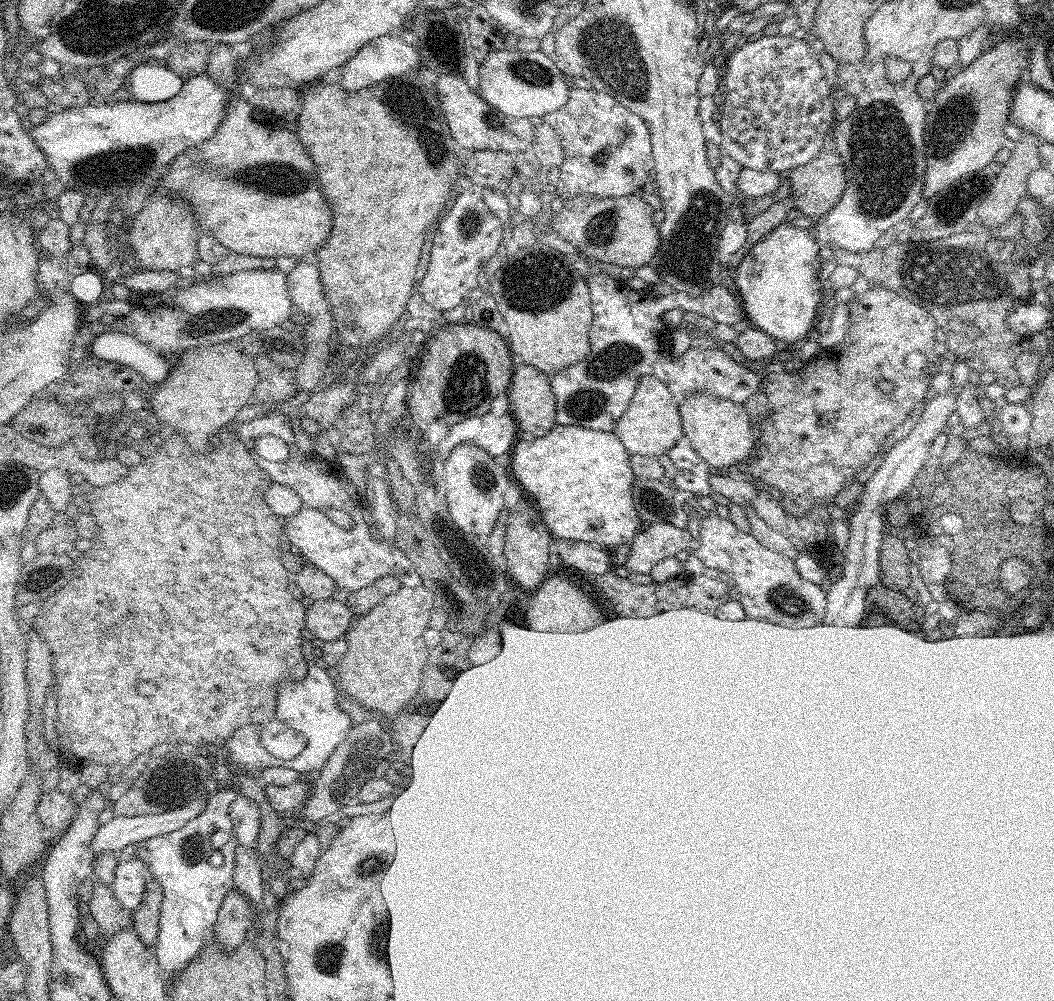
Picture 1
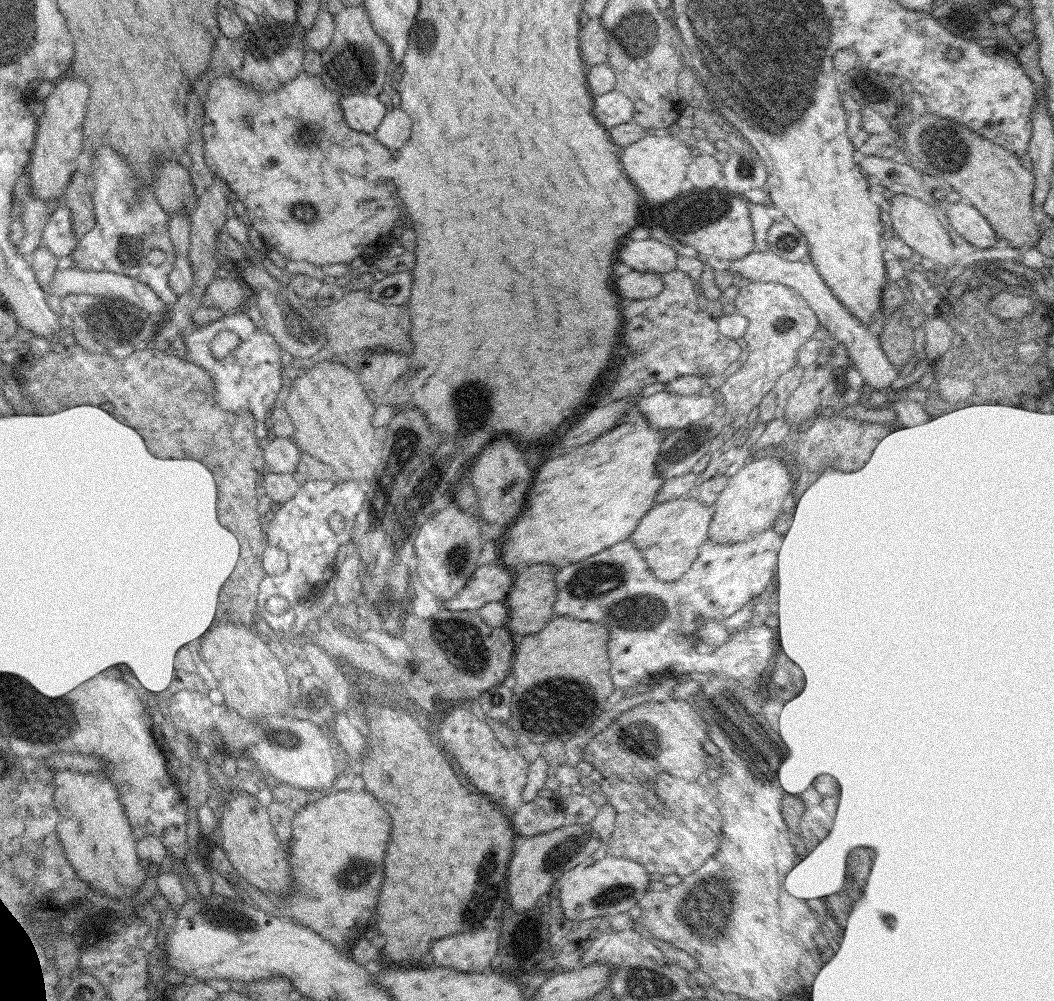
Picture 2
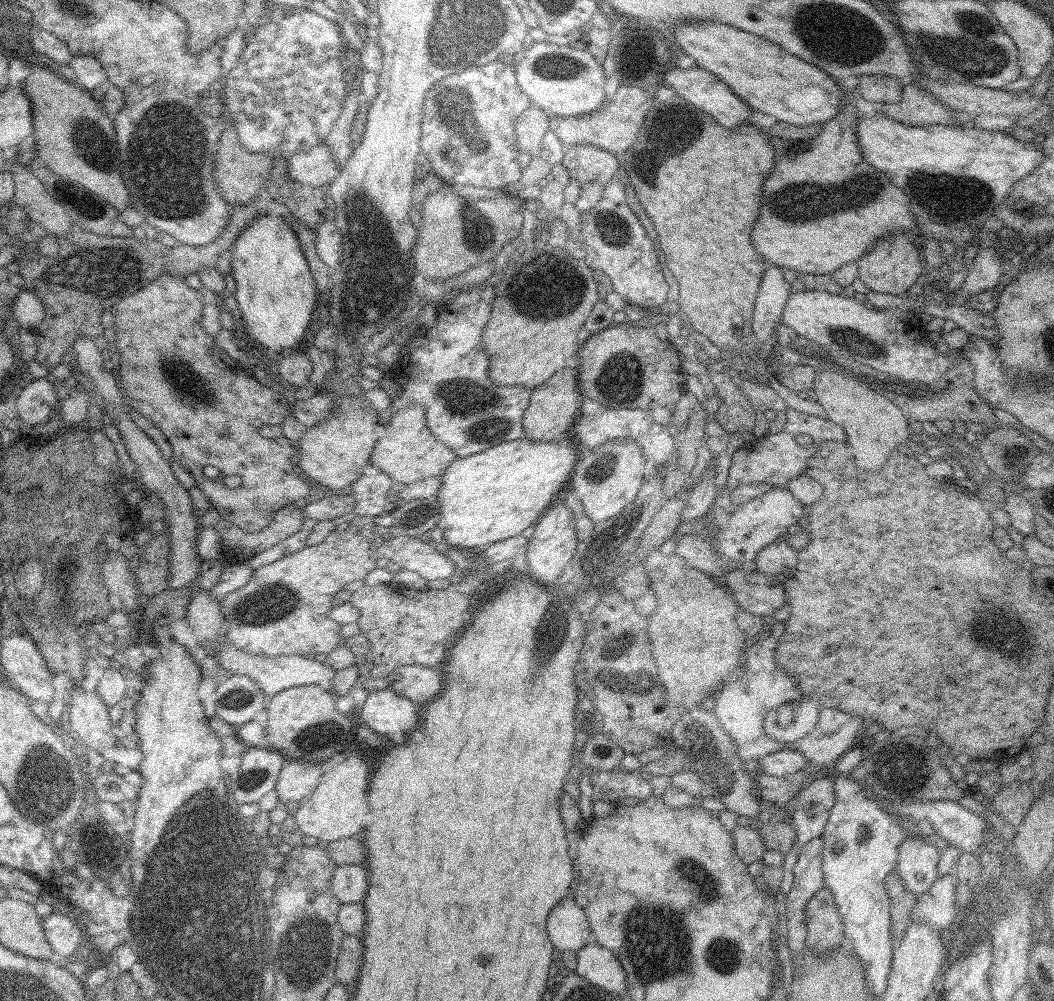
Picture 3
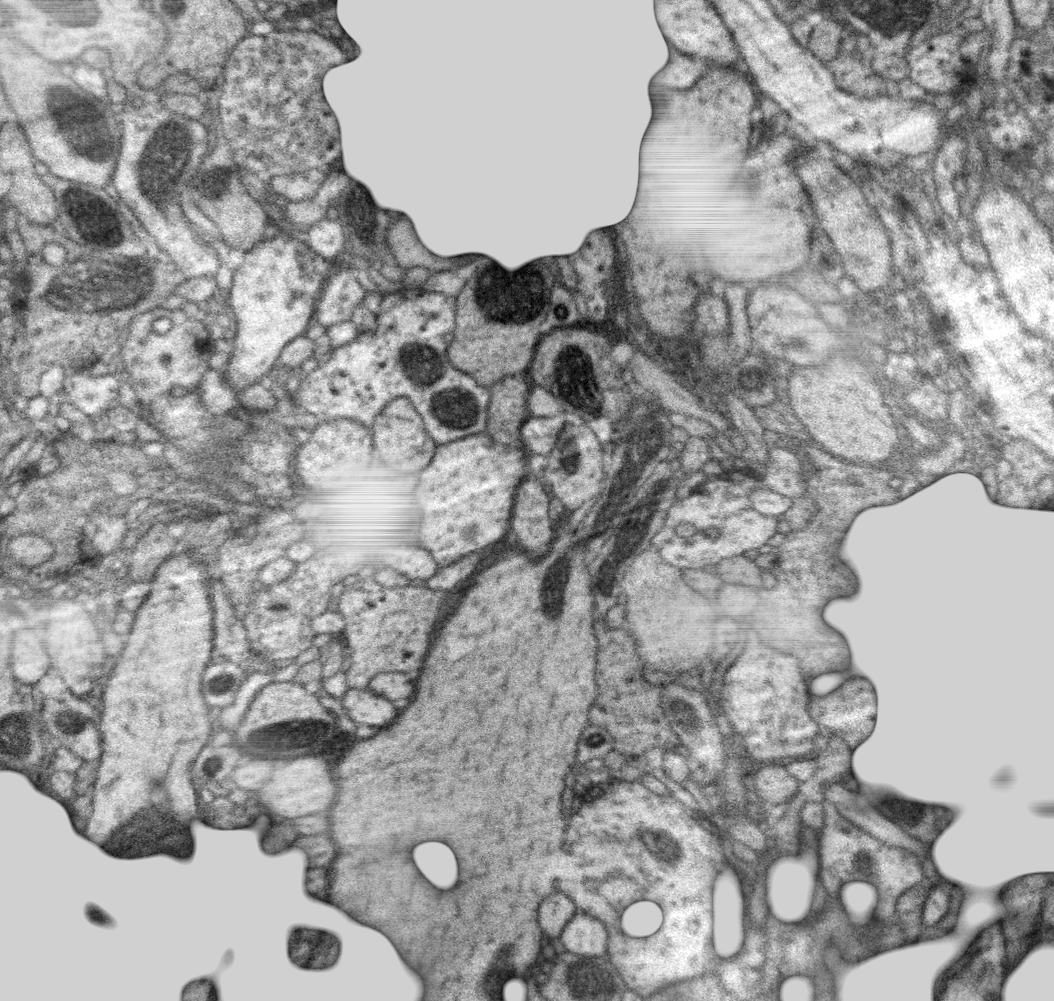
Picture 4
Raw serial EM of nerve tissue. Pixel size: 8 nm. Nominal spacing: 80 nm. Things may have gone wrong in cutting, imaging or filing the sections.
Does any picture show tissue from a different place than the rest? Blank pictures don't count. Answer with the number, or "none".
none

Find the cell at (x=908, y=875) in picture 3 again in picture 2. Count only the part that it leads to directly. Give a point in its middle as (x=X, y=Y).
(x=58, y=235)

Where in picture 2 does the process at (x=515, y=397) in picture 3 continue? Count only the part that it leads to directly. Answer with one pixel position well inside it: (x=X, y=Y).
(x=651, y=622)

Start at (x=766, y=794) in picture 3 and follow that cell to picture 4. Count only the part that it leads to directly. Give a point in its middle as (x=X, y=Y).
(x=774, y=784)

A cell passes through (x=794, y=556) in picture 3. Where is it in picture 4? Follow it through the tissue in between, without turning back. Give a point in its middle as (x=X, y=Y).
(x=740, y=570)

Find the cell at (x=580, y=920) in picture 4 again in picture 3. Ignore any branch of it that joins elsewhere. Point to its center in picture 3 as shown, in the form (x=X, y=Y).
(x=599, y=966)

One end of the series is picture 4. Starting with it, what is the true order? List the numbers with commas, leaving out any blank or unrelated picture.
4, 2, 1, 3

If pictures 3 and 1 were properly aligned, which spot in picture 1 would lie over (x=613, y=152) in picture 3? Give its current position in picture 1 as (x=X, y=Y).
(x=465, y=143)

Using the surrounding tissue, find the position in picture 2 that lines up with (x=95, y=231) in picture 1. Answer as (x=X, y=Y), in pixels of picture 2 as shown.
(x=188, y=848)

